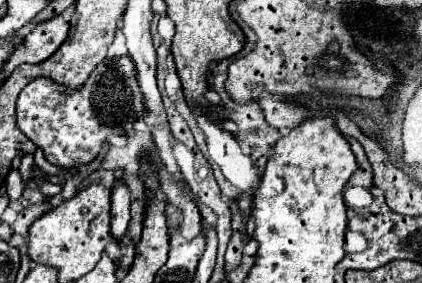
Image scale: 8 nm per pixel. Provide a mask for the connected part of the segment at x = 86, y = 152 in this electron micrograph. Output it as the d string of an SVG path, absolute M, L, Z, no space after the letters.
M121 55L101 61L79 89L59 85L47 77L33 79L19 93L17 125L45 151L45 159L49 163L81 167L99 155L101 147L107 143L107 135L129 133L133 123L145 111L145 99L137 83L133 59L129 55Z

